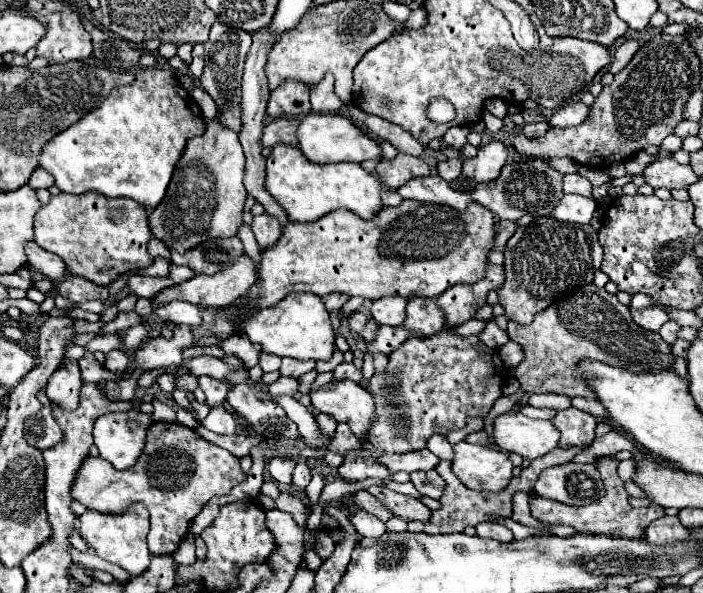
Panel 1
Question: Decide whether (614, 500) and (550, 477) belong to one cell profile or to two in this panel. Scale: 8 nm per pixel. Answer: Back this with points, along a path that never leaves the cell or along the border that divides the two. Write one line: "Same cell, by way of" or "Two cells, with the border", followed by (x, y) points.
Two cells, with the border (595, 463), (596, 470), (598, 470), (605, 488), (605, 496), (603, 498), (600, 498)

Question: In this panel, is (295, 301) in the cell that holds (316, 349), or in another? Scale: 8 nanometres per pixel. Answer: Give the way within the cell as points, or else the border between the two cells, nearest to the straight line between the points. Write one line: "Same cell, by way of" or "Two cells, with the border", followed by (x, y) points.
Same cell, by way of (308, 325)

